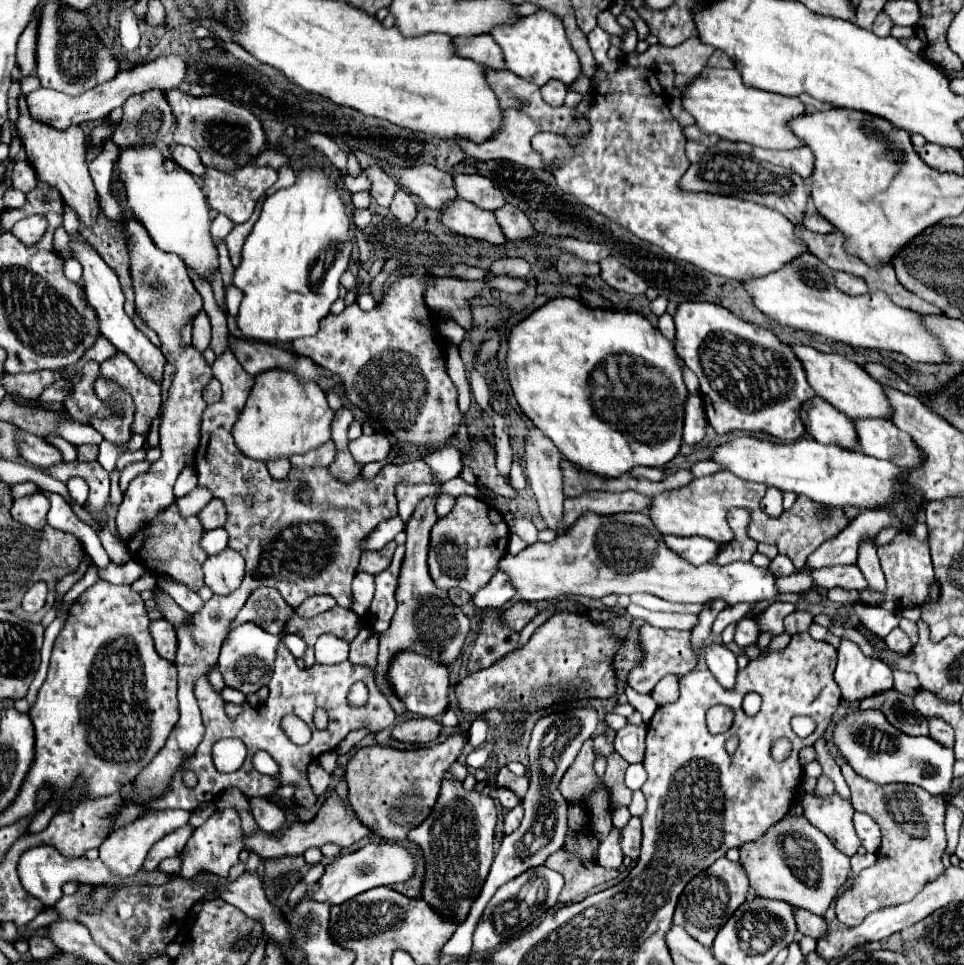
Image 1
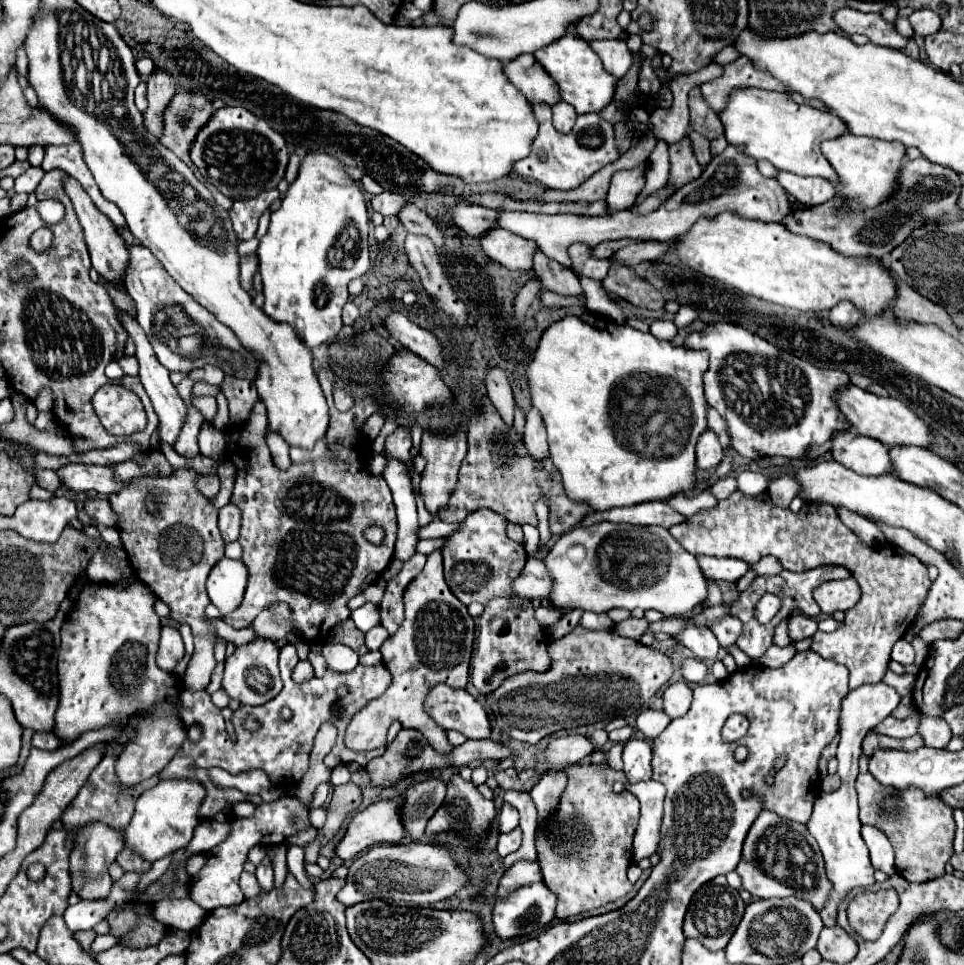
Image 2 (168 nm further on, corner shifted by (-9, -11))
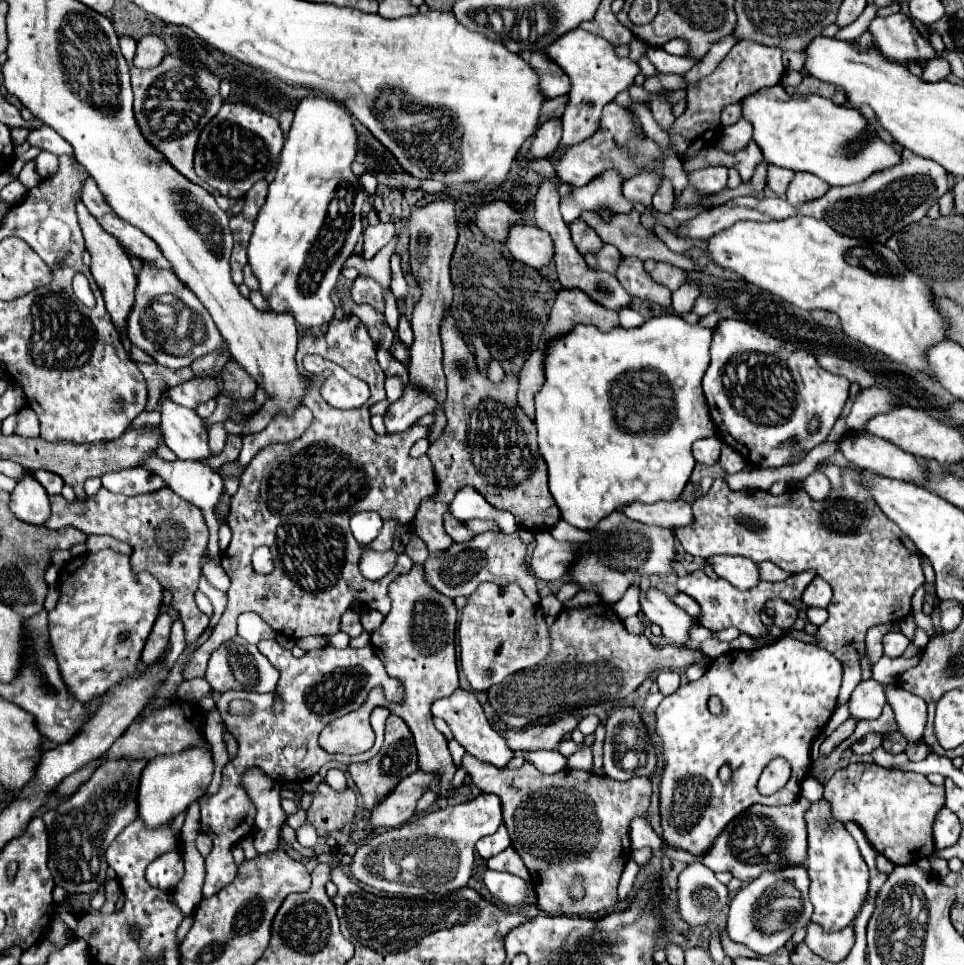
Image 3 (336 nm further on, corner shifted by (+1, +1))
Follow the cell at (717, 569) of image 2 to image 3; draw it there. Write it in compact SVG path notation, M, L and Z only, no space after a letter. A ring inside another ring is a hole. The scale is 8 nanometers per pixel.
M710 557L708 559L714 567L714 573L722 579L726 579L728 583L732 583L736 589L752 589L752 585L760 583L760 571L758 571L758 563L748 561L748 557Z

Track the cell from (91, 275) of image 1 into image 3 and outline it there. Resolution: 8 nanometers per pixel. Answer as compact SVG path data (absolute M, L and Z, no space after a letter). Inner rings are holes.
M162 399L160 427L164 443L180 461L204 461L212 457L206 427L194 409L186 409L170 399Z

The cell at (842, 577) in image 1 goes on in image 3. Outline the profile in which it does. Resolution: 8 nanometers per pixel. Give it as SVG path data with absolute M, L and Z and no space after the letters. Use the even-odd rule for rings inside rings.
M814 577L802 595L802 603L806 607L826 607L830 599L832 599L832 587L822 577Z

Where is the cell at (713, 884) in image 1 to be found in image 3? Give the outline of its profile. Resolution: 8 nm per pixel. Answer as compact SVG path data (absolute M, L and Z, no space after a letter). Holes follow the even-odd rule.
M692 863L678 877L678 903L680 903L680 915L686 923L690 925L714 923L716 915L728 903L728 889L716 879L714 871L710 871L702 863Z

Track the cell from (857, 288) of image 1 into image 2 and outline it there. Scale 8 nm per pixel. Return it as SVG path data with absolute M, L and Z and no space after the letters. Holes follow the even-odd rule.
M840 301L838 305L834 305L834 309L830 309L828 317L834 325L846 327L846 325L854 325L860 321L862 309L854 309L854 305L850 305L848 301Z

